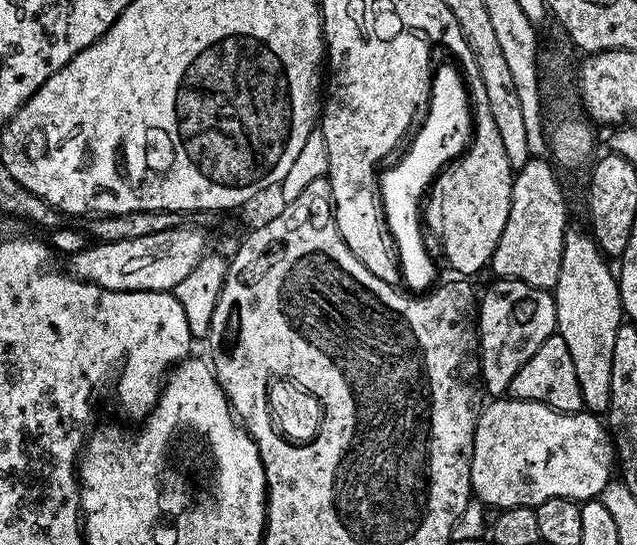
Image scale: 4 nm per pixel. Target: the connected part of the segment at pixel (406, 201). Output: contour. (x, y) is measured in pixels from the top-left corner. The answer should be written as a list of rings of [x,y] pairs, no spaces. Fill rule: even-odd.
[[[453,64],[440,67],[438,65],[435,68],[425,112],[426,117],[410,150],[396,165],[385,174],[384,172],[381,174],[378,183],[387,232],[395,250],[396,247],[398,249],[404,281],[409,286],[406,287],[416,293],[429,290],[435,282],[436,273],[434,263],[424,245],[422,215],[418,213],[418,201],[422,193],[427,192],[442,168],[465,152],[474,131],[467,86],[460,71]]]

